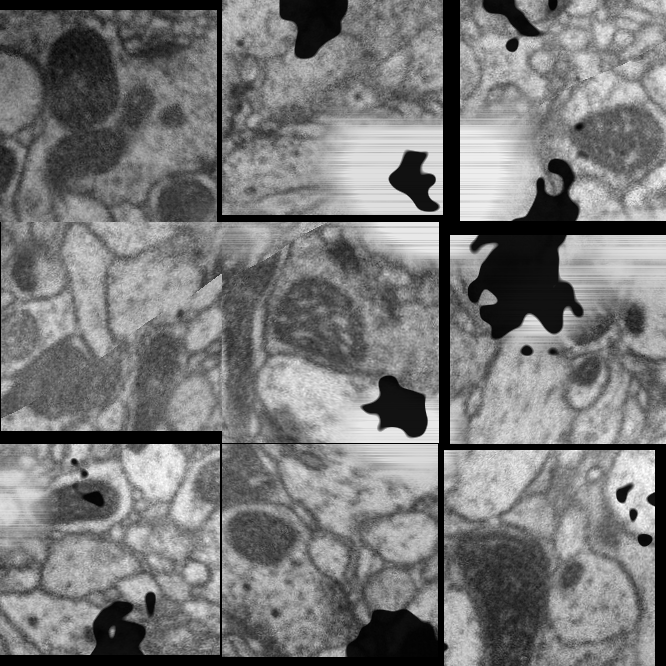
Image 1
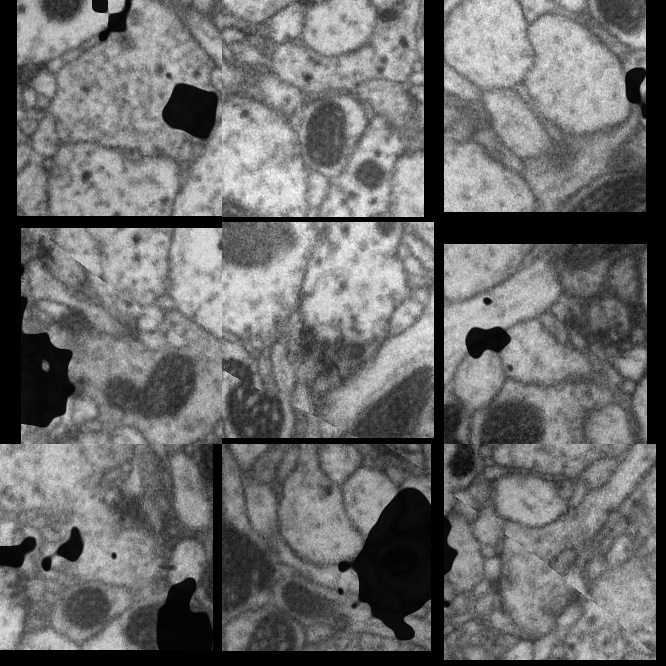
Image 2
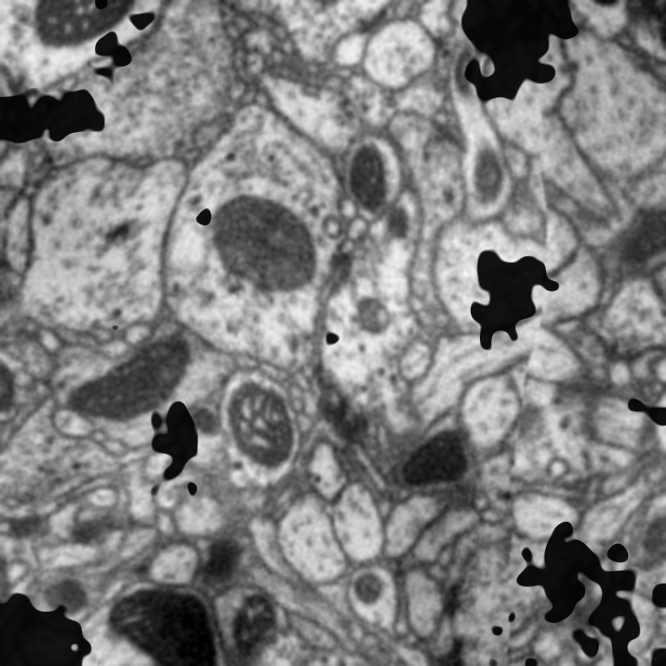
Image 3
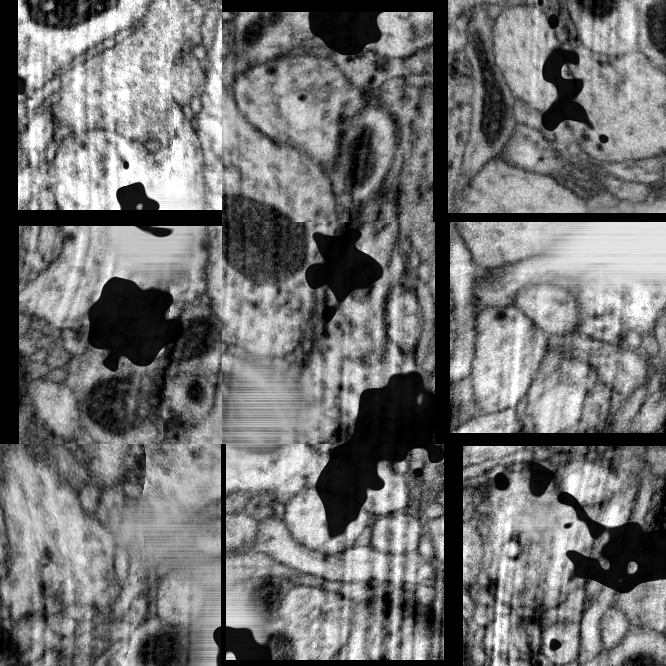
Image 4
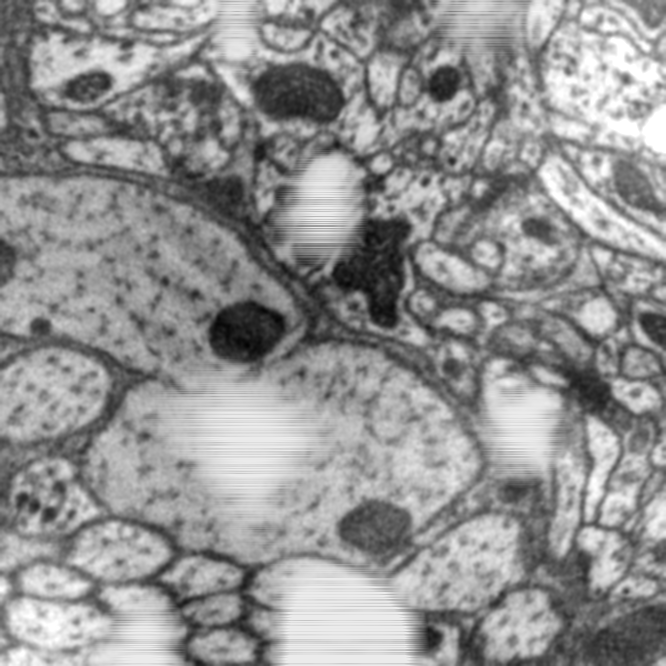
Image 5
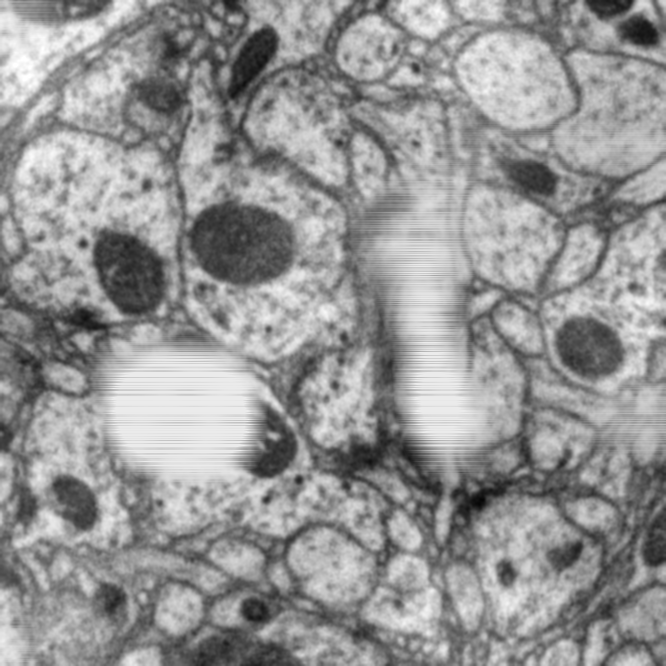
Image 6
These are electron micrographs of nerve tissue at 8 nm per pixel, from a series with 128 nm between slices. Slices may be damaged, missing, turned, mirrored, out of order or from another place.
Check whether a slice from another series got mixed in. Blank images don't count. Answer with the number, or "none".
5

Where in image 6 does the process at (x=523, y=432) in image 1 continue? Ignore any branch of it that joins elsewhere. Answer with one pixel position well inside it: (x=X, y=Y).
(x=509, y=240)

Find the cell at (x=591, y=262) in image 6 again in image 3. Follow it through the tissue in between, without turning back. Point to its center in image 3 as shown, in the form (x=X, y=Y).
(x=462, y=359)

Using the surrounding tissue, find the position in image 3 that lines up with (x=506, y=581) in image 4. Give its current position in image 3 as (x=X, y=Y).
(x=466, y=655)

